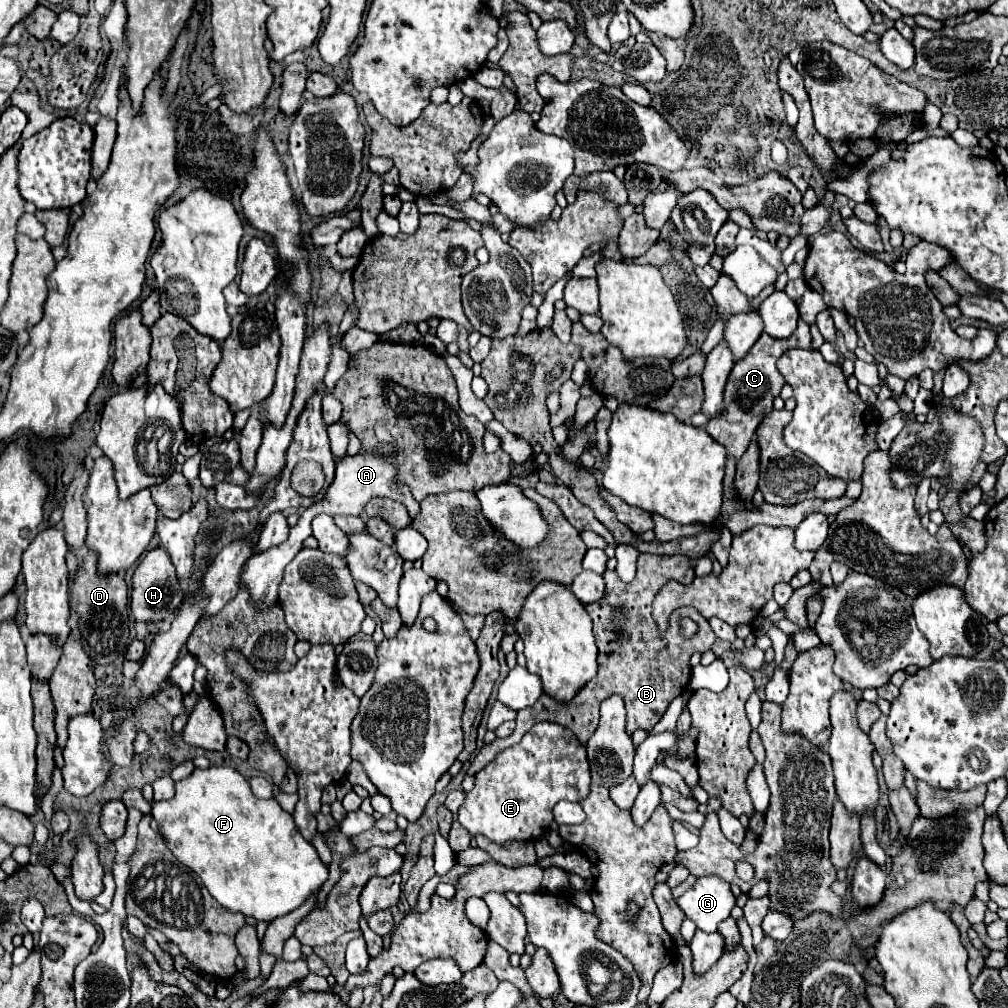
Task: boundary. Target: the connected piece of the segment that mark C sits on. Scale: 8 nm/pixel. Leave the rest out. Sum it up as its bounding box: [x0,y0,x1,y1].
[706,319,812,461]

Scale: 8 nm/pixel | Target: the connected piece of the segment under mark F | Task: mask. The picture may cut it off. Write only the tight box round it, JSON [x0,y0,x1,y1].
[152,767,328,921]

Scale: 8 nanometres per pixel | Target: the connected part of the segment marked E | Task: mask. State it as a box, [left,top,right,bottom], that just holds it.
[458,723,590,843]

